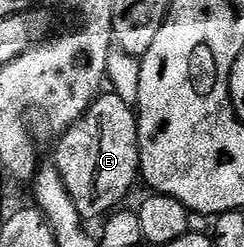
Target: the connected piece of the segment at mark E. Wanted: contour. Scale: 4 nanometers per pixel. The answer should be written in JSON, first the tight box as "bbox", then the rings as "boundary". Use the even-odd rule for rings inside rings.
{"bbox":[53,93,139,220],"boundary":[[[103,93],[91,108],[57,140],[53,166],[65,181],[73,205],[84,220],[102,220],[116,210],[131,191],[139,173],[139,121],[132,104],[121,101],[113,93]]]}

